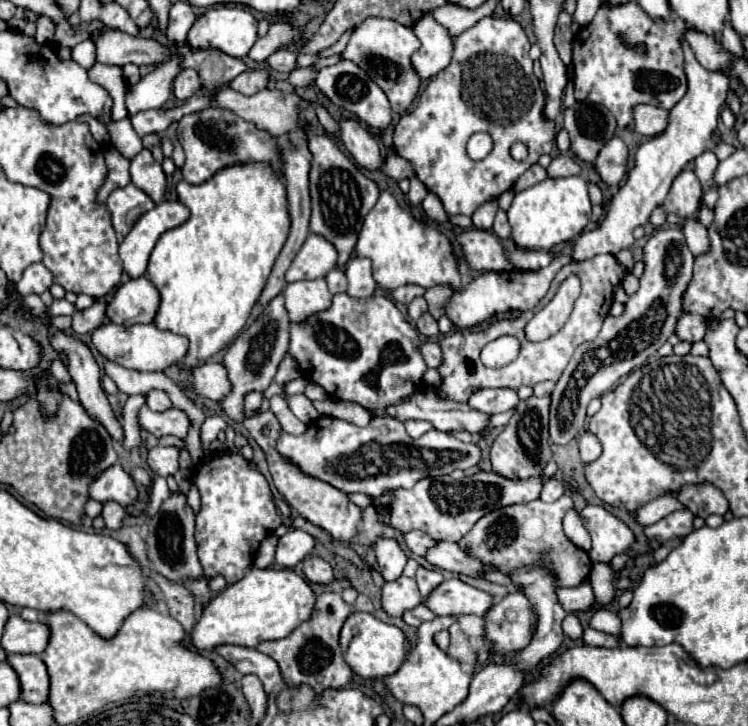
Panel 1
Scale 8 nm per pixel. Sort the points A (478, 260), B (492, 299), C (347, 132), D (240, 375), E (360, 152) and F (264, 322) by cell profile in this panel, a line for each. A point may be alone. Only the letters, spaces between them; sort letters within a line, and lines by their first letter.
A
B
C E
D F

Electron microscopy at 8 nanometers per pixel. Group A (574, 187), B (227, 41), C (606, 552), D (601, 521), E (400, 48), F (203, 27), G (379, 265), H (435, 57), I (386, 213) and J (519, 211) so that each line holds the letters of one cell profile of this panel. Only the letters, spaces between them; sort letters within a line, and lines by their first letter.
A J
B F
C D
E
G I
H

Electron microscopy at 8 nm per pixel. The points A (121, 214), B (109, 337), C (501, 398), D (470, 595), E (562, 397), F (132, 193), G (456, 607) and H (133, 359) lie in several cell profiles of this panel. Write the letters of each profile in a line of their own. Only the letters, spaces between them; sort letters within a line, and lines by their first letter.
A F
B H
C
D G
E

